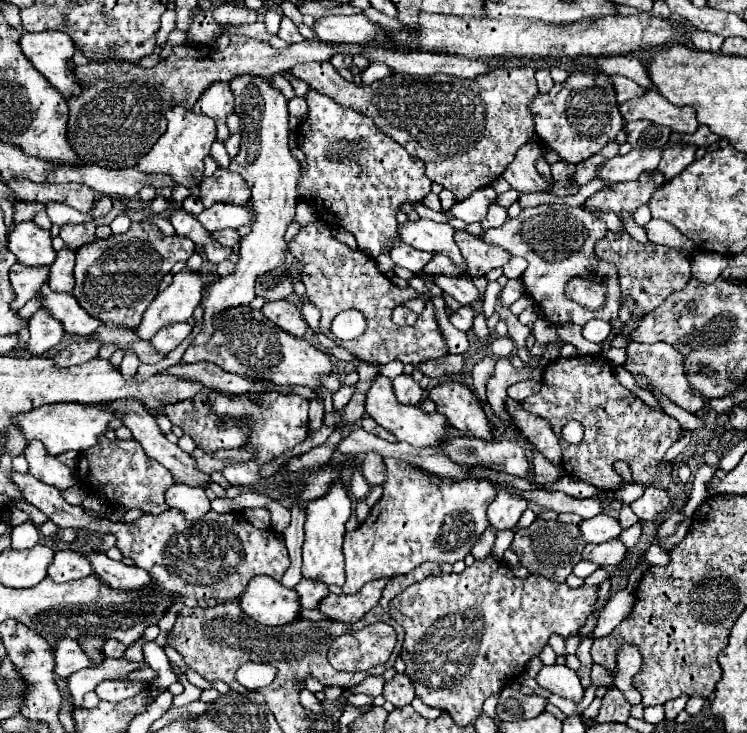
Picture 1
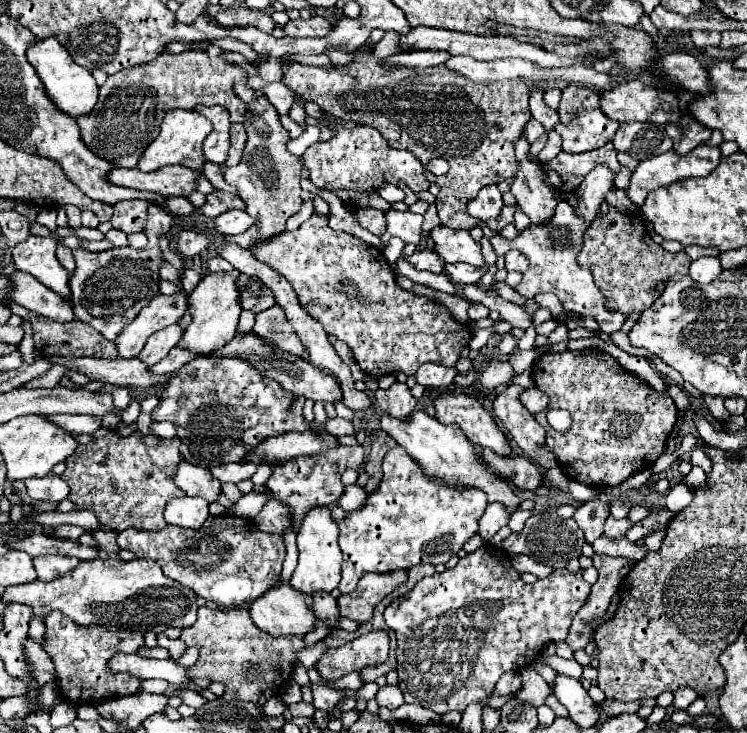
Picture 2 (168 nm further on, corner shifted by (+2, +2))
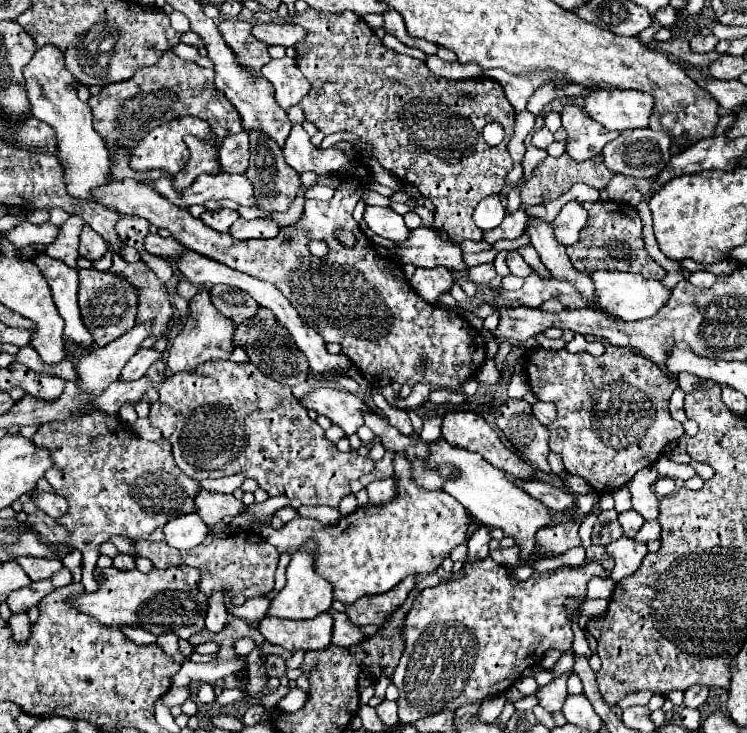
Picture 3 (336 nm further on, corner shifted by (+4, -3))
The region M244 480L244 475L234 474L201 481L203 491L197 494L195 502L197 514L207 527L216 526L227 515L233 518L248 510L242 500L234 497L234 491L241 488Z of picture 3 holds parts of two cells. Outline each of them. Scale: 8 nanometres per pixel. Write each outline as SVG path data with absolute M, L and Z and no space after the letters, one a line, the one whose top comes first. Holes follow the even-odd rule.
M234 474L218 479L206 479L201 481L203 490L212 493L234 494L236 489L241 488L245 477L242 474Z
M200 491L195 499L197 514L207 527L216 526L227 515L231 518L242 515L248 506L242 500L236 499L234 494L220 494Z

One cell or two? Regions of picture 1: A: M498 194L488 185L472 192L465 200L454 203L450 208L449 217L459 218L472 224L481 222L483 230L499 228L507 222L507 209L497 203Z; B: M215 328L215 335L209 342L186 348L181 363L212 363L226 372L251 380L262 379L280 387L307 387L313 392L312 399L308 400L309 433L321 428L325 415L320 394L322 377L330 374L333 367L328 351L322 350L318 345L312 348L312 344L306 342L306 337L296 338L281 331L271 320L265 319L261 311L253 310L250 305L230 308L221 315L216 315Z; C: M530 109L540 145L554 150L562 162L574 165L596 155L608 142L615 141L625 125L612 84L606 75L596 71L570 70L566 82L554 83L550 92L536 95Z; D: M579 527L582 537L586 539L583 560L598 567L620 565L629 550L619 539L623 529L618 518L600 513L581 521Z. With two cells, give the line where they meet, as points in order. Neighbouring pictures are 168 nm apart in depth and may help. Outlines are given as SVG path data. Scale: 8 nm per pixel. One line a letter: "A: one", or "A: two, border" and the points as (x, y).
A: two, border (496, 203), (494, 202), (487, 209), (481, 221)
B: one
C: one
D: two, border (618, 539), (613, 538), (599, 543), (586, 543)

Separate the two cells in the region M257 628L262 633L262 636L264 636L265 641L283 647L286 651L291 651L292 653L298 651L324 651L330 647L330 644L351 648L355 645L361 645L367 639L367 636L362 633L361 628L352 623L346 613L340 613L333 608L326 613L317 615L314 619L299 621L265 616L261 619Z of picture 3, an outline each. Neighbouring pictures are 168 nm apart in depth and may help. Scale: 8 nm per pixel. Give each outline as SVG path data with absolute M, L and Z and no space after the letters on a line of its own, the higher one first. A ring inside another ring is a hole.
M333 608L327 611L332 616L333 633L331 644L351 648L365 642L367 636L362 633L361 628L352 623L346 613L340 613Z
M327 612L314 619L299 621L265 616L257 628L265 641L286 651L324 651L331 644L333 620Z

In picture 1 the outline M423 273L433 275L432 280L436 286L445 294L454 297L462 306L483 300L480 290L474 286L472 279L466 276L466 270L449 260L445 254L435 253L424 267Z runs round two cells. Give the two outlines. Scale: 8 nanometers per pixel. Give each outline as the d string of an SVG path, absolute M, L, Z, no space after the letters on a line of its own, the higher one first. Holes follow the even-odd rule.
M435 253L432 260L426 264L423 269L423 273L433 276L444 275L453 278L464 278L466 276L466 270L460 268L460 265L452 262L445 254Z
M444 275L433 276L433 282L439 286L445 294L455 298L462 306L467 306L476 302L476 300L483 300L480 290L474 286L474 282L470 277L453 278Z

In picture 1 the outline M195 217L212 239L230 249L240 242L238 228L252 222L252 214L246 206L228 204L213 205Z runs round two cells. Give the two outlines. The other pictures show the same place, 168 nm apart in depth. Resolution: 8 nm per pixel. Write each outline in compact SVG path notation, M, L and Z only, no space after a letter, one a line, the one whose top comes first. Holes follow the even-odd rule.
M228 204L213 205L195 217L208 233L223 229L238 230L240 226L252 222L252 214L246 206Z
M223 229L216 232L209 232L210 237L216 242L223 244L225 248L234 248L234 245L240 242L240 237L236 232L237 230Z

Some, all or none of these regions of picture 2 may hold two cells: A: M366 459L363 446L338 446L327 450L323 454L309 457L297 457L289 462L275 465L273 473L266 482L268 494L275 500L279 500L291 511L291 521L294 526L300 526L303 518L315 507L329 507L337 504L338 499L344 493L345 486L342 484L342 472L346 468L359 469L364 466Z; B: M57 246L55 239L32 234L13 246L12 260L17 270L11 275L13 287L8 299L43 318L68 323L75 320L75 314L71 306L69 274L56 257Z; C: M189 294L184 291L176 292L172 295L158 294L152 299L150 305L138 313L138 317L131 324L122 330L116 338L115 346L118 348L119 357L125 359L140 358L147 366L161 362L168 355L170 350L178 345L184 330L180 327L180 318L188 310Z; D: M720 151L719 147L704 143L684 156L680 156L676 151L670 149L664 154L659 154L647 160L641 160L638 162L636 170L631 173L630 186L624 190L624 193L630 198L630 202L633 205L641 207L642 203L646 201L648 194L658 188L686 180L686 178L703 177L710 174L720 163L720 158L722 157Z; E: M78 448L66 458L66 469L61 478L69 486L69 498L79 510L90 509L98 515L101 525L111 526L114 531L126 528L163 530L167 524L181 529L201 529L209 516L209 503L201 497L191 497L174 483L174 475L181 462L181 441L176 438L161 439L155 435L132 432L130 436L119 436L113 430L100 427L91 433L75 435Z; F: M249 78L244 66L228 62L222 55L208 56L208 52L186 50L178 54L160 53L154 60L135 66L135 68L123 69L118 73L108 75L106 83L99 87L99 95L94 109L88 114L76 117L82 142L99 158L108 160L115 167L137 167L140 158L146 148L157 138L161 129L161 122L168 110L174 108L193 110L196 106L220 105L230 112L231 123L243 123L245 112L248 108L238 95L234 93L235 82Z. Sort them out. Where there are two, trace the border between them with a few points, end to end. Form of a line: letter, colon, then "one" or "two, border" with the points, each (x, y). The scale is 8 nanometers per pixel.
A: one
B: two, border (17, 270), (31, 273), (70, 301)
C: two, border (177, 323), (167, 325), (155, 331), (145, 341), (137, 357)
D: one
E: two, border (184, 495), (174, 496), (164, 506), (163, 517), (167, 523)
F: one

